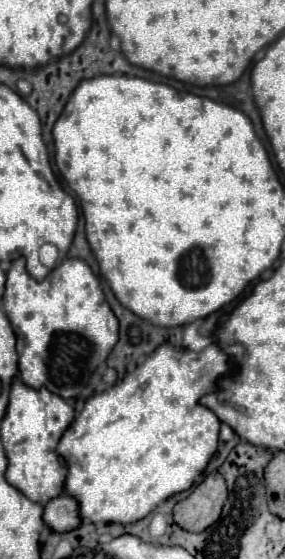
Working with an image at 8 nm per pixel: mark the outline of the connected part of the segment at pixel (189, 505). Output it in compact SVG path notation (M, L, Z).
M208 474L186 500L174 506L174 522L188 532L202 532L220 518L226 498L228 490L222 474Z

